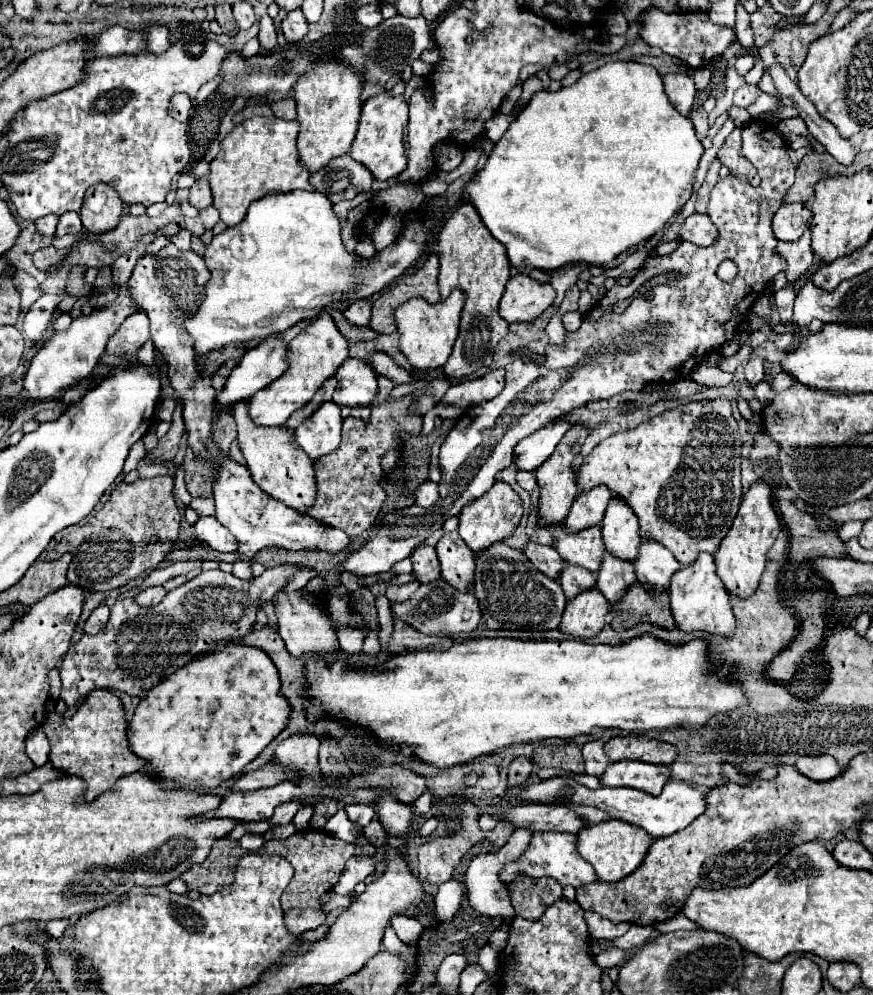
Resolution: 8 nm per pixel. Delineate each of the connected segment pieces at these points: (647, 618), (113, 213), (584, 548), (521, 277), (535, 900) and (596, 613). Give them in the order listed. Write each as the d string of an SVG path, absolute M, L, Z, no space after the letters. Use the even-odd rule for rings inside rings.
M636 582L626 592L624 600L612 606L612 628L622 632L642 622L650 622L666 630L674 628L668 592L652 592Z
M94 184L86 190L86 198L80 210L84 230L88 234L104 234L116 228L122 214L122 200L110 184Z
M564 526L548 528L556 540L556 550L560 556L574 566L582 566L590 572L598 572L604 556L604 544L600 536L600 528L588 528L574 534L568 534Z
M516 274L508 280L500 300L500 316L506 322L534 322L554 302L556 290L550 284L540 284L526 274Z
M520 876L520 880L516 880L516 884L512 884L510 888L510 898L516 916L538 920L548 906L562 898L562 886L548 878L534 880L528 876Z
M596 588L586 590L566 604L558 630L578 638L594 638L604 628L604 616L608 610L608 602Z

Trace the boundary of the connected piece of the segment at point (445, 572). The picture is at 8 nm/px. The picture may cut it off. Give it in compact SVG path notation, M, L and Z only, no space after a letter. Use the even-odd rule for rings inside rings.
M446 532L436 544L436 552L442 566L442 578L448 580L448 584L456 590L468 592L474 584L476 562L472 552L464 548L458 532Z

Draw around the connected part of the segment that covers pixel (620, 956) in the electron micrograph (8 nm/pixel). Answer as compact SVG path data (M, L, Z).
M612 948L612 950L606 950L602 954L598 954L594 958L594 962L604 970L604 968L610 968L610 966L618 966L622 962L626 962L630 958L630 952L626 950L620 950L620 948Z

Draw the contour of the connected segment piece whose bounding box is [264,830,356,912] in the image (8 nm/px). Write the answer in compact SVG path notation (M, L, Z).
M314 830L296 832L286 840L266 842L264 852L276 852L276 854L284 856L294 866L294 878L290 880L290 884L286 886L286 890L282 894L282 910L286 912L290 908L320 909L322 894L330 892L336 886L336 882L344 870L344 864L354 854L354 850L356 850L354 844L348 844L332 834L314 832Z

